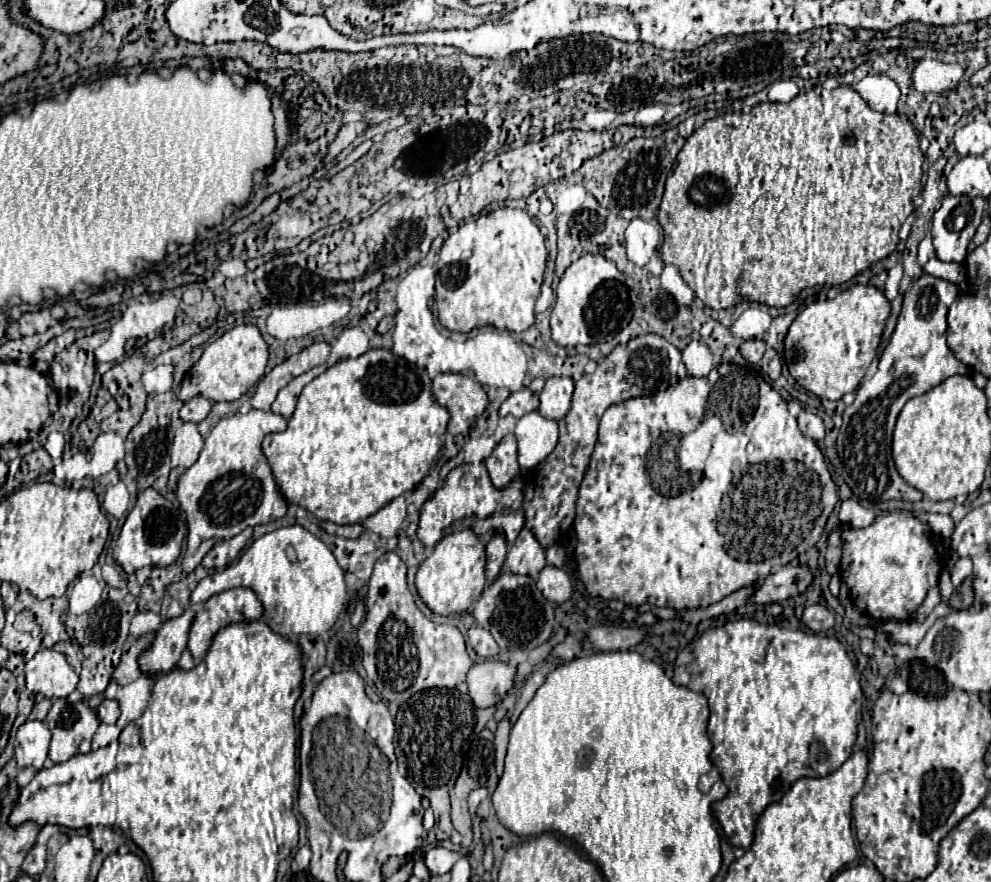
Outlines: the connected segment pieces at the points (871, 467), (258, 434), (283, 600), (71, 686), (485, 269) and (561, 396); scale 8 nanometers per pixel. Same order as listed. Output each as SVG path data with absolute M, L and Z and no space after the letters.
M923 273L911 291L903 293L903 309L897 319L897 329L885 351L879 357L877 373L865 381L855 401L843 413L843 425L837 439L837 453L843 465L843 479L851 491L865 501L883 503L889 499L921 501L923 493L907 485L897 473L891 459L891 437L899 411L917 395L939 385L951 375L967 375L969 369L953 357L947 347L947 309L959 295L959 287L945 279Z
M251 409L249 413L241 415L235 413L231 417L223 417L207 435L205 439L205 447L199 455L199 459L177 479L177 501L181 505L181 509L187 515L187 527L189 527L189 535L187 535L187 551L183 557L183 573L191 573L203 559L203 555L207 555L207 551L223 539L231 539L235 535L239 535L245 527L255 527L261 523L269 523L275 521L279 517L283 517L287 513L287 501L281 497L277 483L271 475L271 467L261 451L261 441L267 433L273 431L285 431L287 429L287 421L271 411L259 411L259 409Z
M301 525L281 527L255 539L237 563L229 565L221 573L201 579L191 591L191 603L205 603L209 597L233 587L249 587L259 595L265 607L263 621L277 635L323 635L335 625L347 603L343 569L339 567L335 555L321 539L311 535Z
M41 649L25 665L27 689L47 699L61 699L75 691L79 675L65 661L65 655L53 649Z
M501 207L475 221L463 223L455 233L451 233L439 253L437 261L437 283L435 283L435 305L439 313L439 323L449 331L469 333L475 327L491 325L495 329L525 331L535 321L535 301L539 297L539 287L543 283L547 261L545 237L533 219L519 209Z
M549 377L539 395L539 413L547 419L563 419L571 407L573 379L571 377Z

